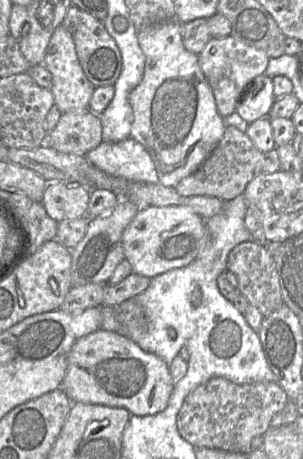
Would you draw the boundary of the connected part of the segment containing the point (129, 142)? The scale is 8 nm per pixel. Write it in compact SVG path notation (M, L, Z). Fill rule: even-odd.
M132 137L119 142L102 142L85 157L92 165L110 176L128 182L159 183L151 156Z

